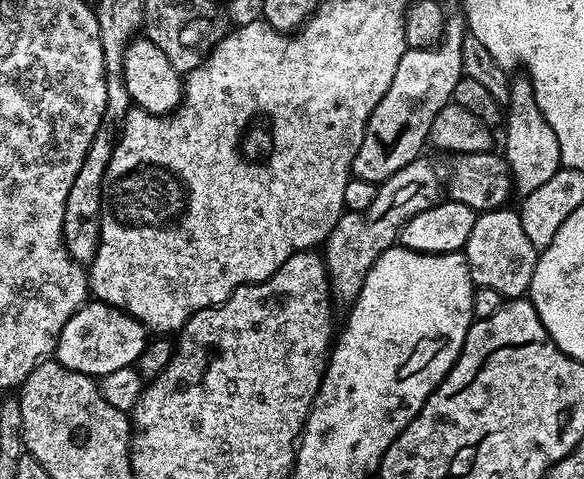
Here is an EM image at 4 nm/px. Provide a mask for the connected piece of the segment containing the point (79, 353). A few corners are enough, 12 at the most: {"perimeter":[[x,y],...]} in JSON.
{"perimeter":[[92,300],[67,320],[60,364],[95,378],[135,365],[147,328]]}

